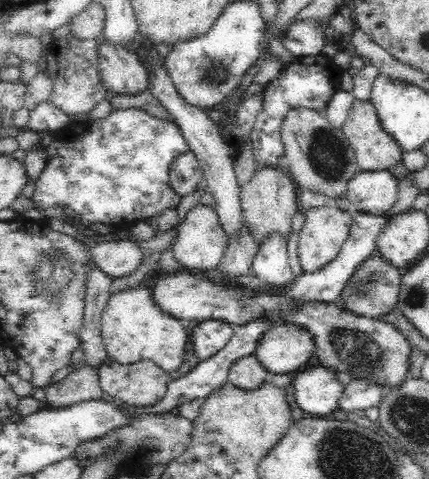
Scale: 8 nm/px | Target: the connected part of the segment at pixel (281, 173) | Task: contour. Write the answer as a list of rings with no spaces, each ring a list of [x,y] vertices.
[[[280,165],[258,166],[248,183],[239,187],[242,216],[247,231],[253,236],[258,248],[270,236],[281,236],[284,240],[292,234],[292,216],[299,207],[296,185],[290,180],[288,172]]]

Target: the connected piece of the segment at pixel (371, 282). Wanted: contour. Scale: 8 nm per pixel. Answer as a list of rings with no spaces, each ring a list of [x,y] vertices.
[[[375,250],[369,257],[363,258],[362,262],[356,265],[356,270],[344,283],[339,294],[336,305],[340,309],[354,313],[356,316],[364,316],[373,320],[381,321],[382,316],[390,314],[397,306],[400,286],[402,286],[402,274],[398,267],[390,263],[390,260],[382,258]]]

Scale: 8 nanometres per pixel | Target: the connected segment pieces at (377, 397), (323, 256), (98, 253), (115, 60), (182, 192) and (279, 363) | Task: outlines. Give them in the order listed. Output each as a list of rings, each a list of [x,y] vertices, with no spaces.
[[[352,380],[344,387],[342,396],[338,397],[336,409],[338,412],[354,412],[378,407],[384,394],[380,387],[366,383],[366,380]]]
[[[324,206],[324,208],[307,209],[305,214],[305,223],[297,235],[298,247],[296,252],[303,272],[310,273],[330,264],[338,256],[338,252],[349,235],[349,226],[353,222],[353,216],[356,215],[356,212],[350,215],[344,211],[340,212],[337,207]]]
[[[122,237],[109,242],[101,240],[89,252],[94,264],[113,279],[124,278],[134,272],[143,258],[141,248],[134,240]]]
[[[100,41],[98,46],[99,73],[106,90],[122,96],[136,96],[148,91],[150,75],[138,56],[120,44]]]
[[[192,151],[178,155],[169,164],[169,185],[180,198],[196,191],[203,177],[202,165]]]
[[[283,323],[261,337],[254,356],[272,376],[289,374],[314,356],[314,336],[306,328]]]

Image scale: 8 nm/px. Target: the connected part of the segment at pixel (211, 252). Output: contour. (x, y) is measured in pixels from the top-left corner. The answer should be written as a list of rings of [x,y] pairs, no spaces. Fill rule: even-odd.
[[[198,202],[194,208],[190,209],[190,212],[187,212],[171,249],[176,262],[186,271],[214,273],[228,244],[229,239],[221,227],[217,212],[212,206]]]

